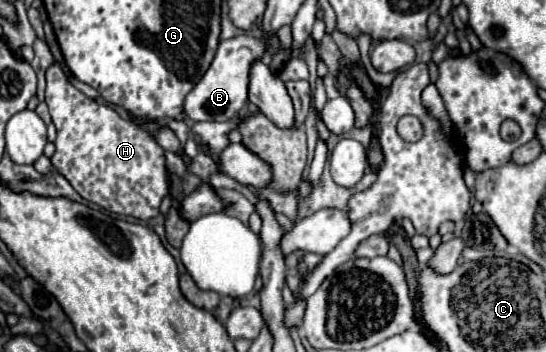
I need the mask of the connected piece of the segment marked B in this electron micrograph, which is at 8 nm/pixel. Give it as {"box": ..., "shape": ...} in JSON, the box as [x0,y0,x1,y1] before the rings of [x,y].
{"box":[184,34,264,122],"shape":[[[242,34],[238,38],[230,38],[230,40],[222,40],[218,44],[216,56],[214,56],[208,72],[200,78],[196,88],[192,88],[192,92],[188,92],[188,96],[184,98],[186,116],[194,122],[200,122],[200,120],[226,122],[226,120],[232,120],[248,100],[250,64],[262,56],[262,50],[264,50],[262,42],[258,42],[256,38],[252,38],[248,34]]]}

